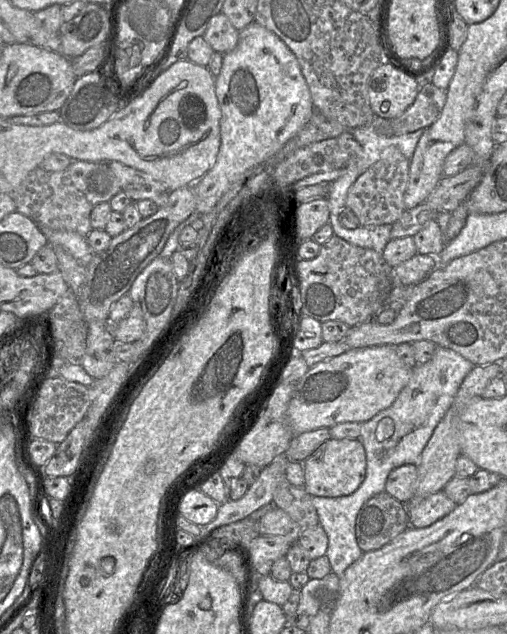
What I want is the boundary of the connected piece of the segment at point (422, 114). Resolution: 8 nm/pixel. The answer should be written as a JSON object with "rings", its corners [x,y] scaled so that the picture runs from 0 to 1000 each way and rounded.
{"rings":[[[854,131],[828,136],[817,161],[791,183],[777,188],[740,183],[732,197],[744,210],[757,215],[783,215],[828,202],[840,203],[868,183],[880,155],[882,140],[864,139]]]}

